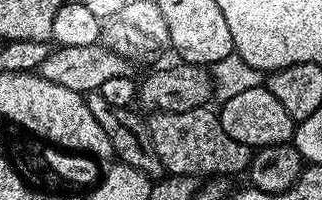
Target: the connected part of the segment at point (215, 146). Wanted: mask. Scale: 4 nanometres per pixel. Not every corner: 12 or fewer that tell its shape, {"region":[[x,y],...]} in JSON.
{"region":[[207,106],[146,123],[168,175],[242,175],[252,147]]}

